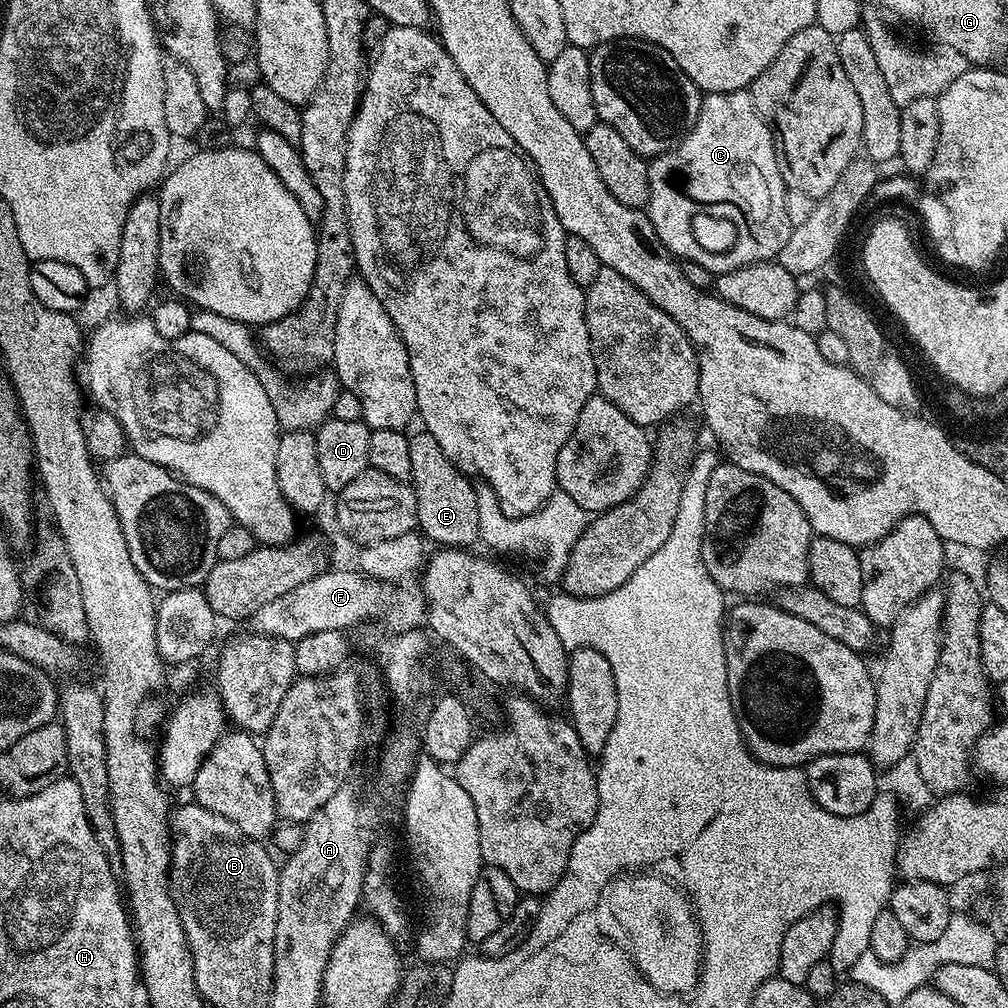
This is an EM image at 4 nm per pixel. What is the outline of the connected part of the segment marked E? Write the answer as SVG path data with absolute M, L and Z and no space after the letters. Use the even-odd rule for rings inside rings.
M417 430L408 436L410 442L410 474L411 486L414 490L414 498L418 506L416 522L419 531L423 533L429 541L432 540L436 546L446 548L462 548L465 550L473 547L472 543L480 540L480 531L478 530L478 498L473 481L465 473L461 472L456 465L442 454L442 446L438 446L438 441L428 432Z

